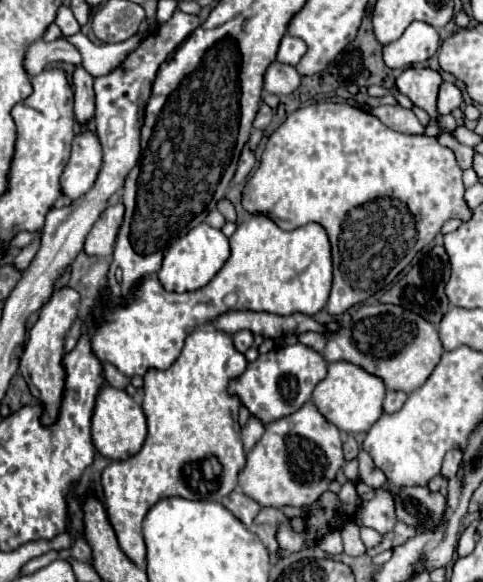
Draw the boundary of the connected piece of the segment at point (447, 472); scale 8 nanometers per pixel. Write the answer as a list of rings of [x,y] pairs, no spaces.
[[[453,448],[451,452],[445,454],[443,468],[441,468],[441,476],[443,476],[443,478],[449,480],[449,478],[453,478],[453,476],[457,474],[457,470],[459,470],[459,462],[461,462],[461,456],[463,456],[461,448]]]

